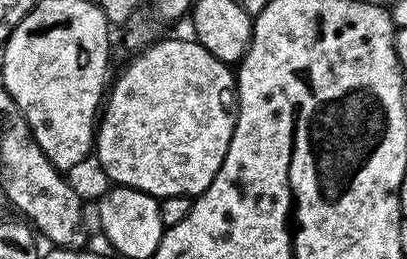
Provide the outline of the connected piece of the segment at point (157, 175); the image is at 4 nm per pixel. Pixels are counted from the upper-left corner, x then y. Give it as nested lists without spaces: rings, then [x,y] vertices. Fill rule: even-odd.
[[[166,38],[155,41],[145,50],[137,51],[134,58],[118,74],[118,79],[113,79],[108,90],[108,97],[104,102],[104,113],[96,126],[96,157],[104,168],[104,172],[110,177],[111,183],[120,186],[131,186],[140,192],[150,194],[156,199],[184,198],[202,194],[212,184],[216,172],[220,172],[220,164],[224,164],[224,156],[228,152],[228,144],[232,140],[234,125],[238,119],[238,87],[236,74],[227,63],[220,61],[208,48],[204,48],[196,40],[185,42],[182,38]]]

